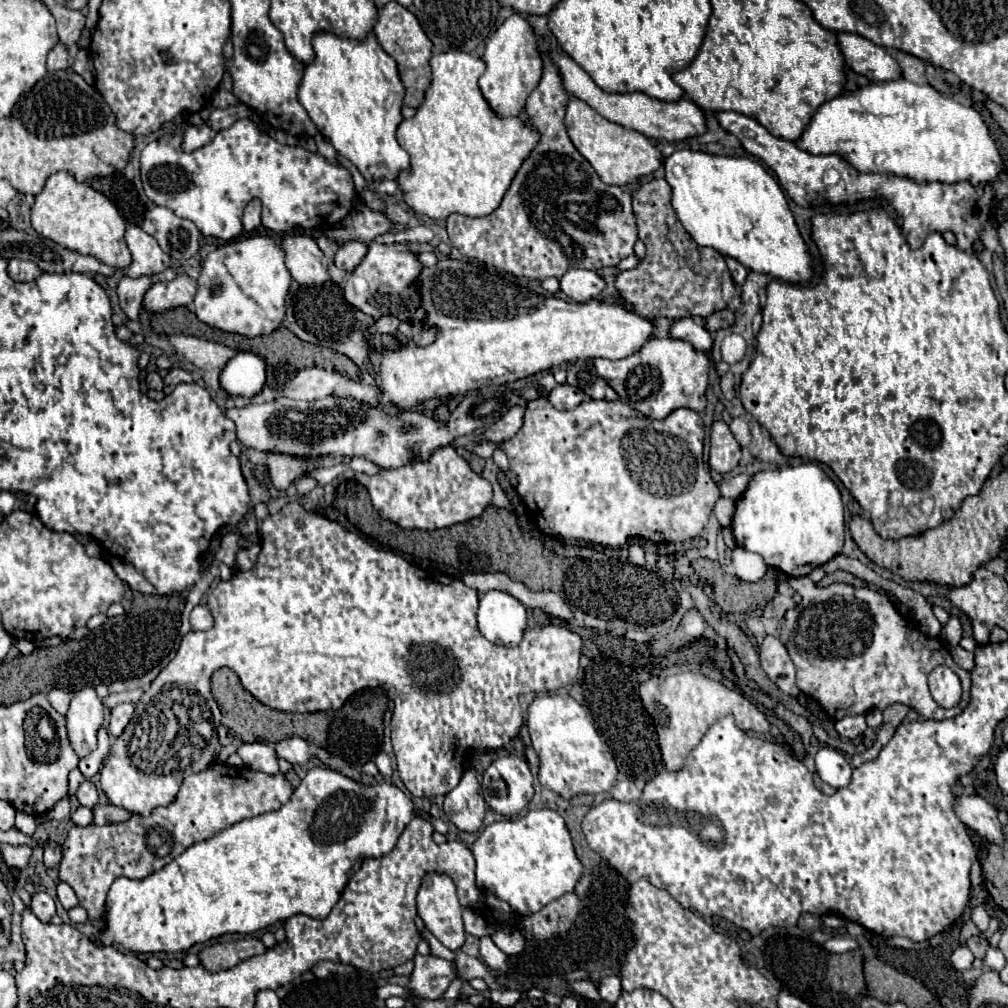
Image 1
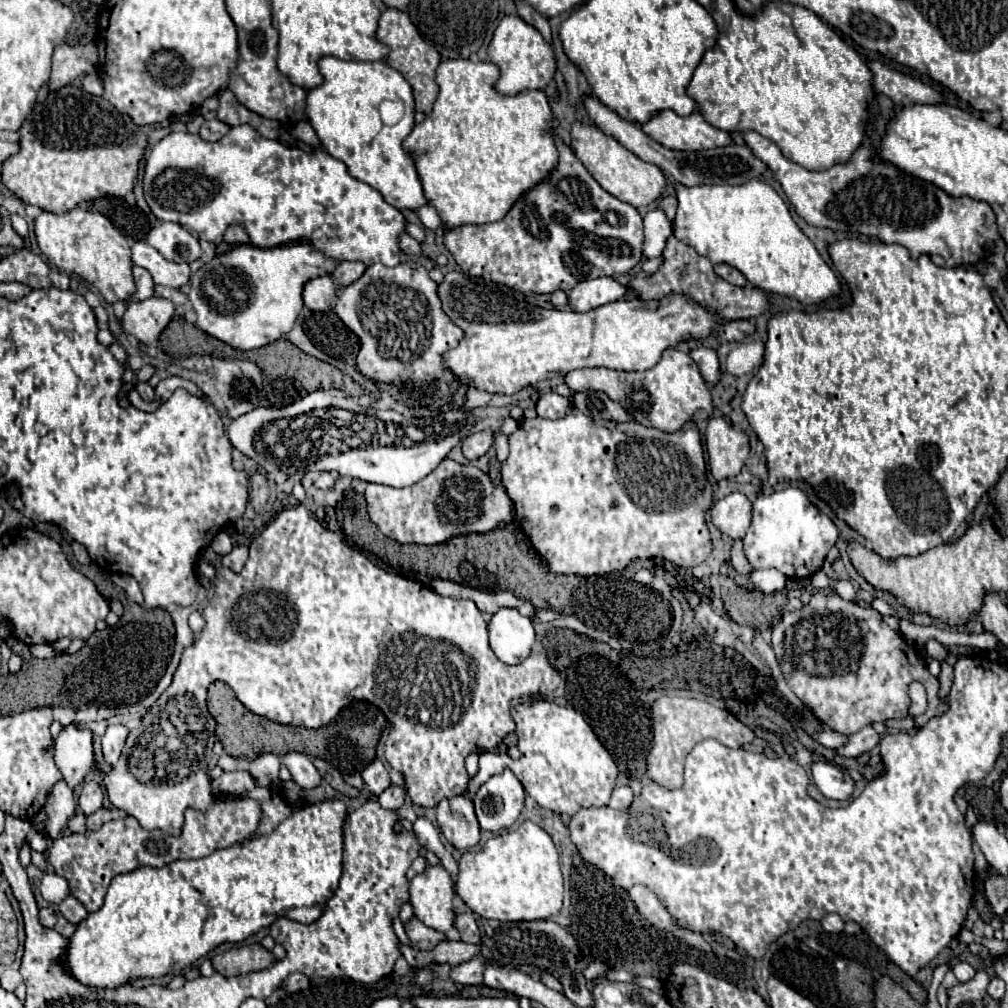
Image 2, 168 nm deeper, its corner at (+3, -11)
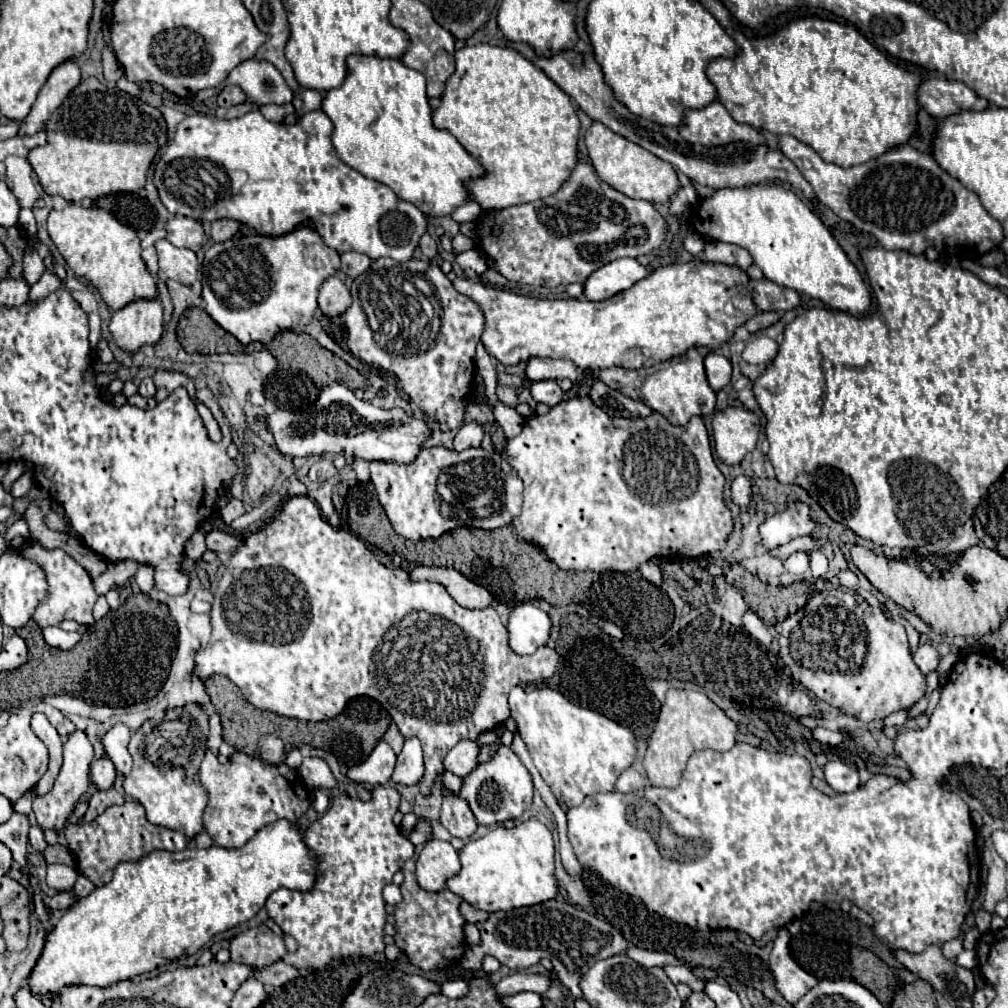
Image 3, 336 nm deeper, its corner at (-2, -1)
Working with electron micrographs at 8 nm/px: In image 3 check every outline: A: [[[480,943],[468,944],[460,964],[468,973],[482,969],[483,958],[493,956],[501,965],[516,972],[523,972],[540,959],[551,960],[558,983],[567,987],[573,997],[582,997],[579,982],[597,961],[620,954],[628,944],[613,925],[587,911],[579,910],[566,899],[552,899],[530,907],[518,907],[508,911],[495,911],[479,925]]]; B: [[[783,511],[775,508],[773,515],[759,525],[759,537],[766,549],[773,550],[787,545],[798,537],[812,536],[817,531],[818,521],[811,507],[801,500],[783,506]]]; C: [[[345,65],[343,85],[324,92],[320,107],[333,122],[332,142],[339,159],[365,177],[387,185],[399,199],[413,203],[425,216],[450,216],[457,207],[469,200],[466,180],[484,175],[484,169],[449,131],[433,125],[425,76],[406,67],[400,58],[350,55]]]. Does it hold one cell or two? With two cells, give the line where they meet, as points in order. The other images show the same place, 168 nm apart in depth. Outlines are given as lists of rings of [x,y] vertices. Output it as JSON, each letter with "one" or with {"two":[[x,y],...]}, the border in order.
{"A":"one","B":"one","C":"one"}

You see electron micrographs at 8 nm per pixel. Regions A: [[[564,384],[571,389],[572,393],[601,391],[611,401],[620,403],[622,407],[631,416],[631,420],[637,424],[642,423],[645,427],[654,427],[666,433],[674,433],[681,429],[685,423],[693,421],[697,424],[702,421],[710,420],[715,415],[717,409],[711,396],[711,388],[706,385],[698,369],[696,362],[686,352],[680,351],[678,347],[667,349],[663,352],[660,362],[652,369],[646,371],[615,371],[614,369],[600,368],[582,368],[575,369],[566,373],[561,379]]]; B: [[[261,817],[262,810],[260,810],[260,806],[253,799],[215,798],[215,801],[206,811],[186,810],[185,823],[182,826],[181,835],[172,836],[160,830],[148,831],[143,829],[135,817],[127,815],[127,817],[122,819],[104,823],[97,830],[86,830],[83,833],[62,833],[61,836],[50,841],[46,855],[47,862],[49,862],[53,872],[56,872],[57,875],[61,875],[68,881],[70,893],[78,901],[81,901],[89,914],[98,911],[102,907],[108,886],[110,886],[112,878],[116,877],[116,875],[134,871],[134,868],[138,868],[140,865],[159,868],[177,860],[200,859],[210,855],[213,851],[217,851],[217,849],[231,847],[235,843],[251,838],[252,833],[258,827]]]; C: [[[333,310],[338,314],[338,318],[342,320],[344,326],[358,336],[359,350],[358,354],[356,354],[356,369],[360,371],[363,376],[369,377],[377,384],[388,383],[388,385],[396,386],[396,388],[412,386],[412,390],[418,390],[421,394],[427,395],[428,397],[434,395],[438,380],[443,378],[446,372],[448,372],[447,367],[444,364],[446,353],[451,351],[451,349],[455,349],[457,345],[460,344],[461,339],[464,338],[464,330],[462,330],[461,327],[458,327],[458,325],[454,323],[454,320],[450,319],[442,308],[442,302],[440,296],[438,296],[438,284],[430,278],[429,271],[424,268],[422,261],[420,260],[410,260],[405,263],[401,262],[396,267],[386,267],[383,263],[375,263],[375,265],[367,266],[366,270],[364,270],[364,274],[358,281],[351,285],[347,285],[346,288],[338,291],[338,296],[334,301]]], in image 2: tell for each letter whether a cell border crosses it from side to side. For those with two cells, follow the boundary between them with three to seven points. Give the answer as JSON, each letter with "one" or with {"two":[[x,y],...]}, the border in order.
{"A":"one","B":"one","C":"one"}

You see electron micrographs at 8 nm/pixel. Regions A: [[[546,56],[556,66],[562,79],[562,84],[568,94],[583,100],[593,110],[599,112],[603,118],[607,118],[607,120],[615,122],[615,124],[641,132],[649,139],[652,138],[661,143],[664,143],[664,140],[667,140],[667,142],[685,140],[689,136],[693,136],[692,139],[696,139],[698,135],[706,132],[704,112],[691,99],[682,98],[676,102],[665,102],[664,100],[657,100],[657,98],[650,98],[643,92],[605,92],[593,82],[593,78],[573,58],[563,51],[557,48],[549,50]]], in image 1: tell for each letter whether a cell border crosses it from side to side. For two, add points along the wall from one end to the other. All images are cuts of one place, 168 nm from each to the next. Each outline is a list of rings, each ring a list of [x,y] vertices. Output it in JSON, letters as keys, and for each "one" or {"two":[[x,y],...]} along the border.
{"A":"one"}

